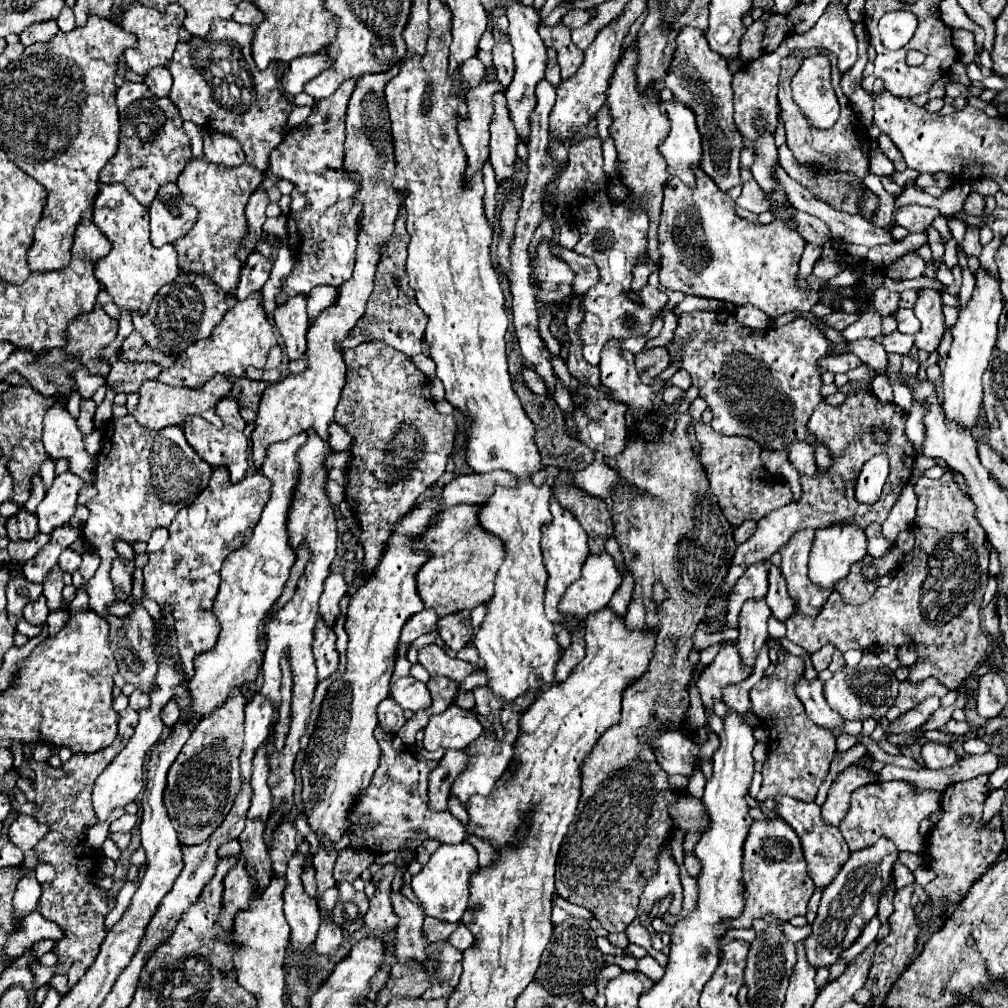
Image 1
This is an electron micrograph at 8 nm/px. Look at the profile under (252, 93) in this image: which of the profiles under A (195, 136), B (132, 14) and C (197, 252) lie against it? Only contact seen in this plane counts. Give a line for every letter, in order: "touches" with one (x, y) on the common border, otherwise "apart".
A: touches (195, 124)
B: touches (172, 53)
C: touches (255, 167)

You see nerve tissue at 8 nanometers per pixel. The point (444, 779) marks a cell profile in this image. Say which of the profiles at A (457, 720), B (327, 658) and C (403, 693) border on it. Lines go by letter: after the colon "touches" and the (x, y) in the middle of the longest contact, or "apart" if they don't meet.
A: touches (454, 750)
B: apart
C: apart

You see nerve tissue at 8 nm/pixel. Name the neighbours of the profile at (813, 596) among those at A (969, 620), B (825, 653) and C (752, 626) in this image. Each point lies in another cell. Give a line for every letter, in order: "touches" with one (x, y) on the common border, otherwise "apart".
A: touches (821, 608)
B: apart
C: apart

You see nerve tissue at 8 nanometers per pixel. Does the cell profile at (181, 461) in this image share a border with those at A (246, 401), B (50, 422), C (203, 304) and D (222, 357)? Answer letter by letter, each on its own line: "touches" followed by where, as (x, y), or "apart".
A: apart
B: touches (94, 470)
C: apart
D: apart

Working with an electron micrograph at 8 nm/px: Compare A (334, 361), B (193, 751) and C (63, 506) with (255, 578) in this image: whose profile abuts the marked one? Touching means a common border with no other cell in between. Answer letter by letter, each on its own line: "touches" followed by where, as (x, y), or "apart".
A: touches (277, 442)
B: touches (225, 702)
C: apart

